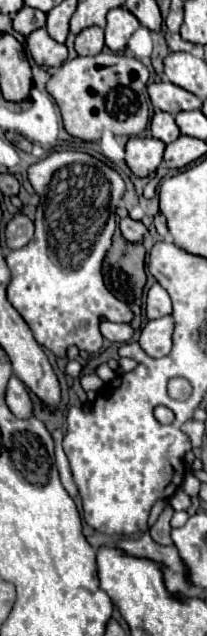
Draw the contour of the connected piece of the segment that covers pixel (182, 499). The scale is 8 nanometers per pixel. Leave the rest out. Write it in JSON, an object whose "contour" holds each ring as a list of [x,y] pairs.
{"contour":[[[179,488],[171,498],[169,498],[169,504],[173,506],[173,510],[187,510],[191,506],[191,498]]]}

